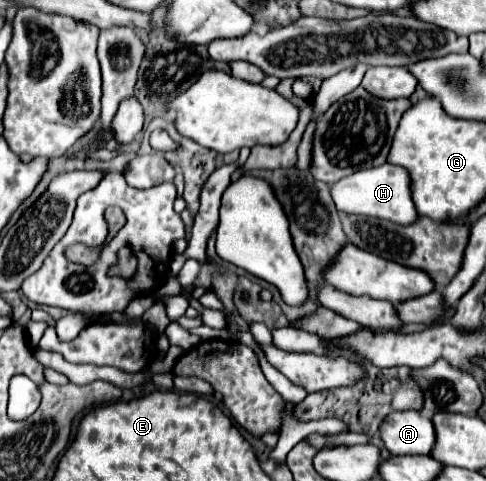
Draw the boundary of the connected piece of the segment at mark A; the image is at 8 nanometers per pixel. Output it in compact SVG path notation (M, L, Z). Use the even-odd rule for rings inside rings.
M419 411L391 413L383 421L379 437L393 455L431 455L435 447L435 427Z

